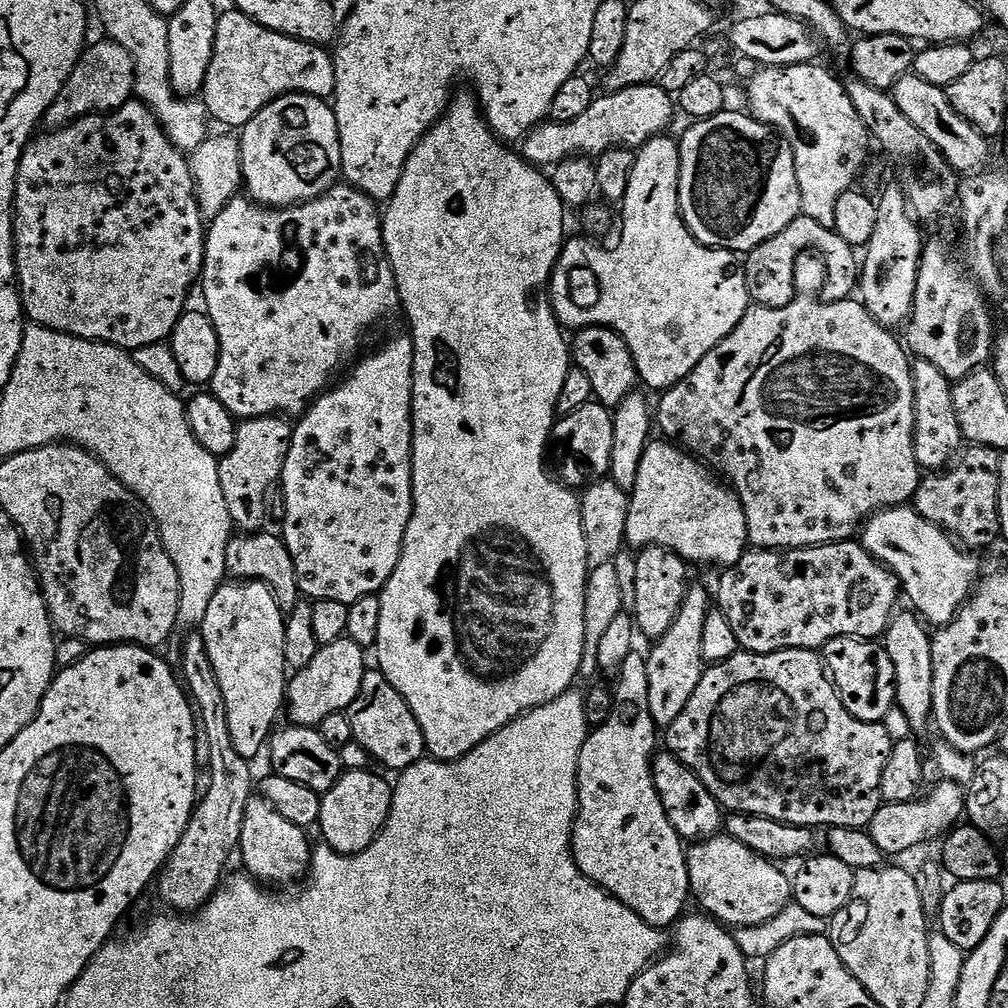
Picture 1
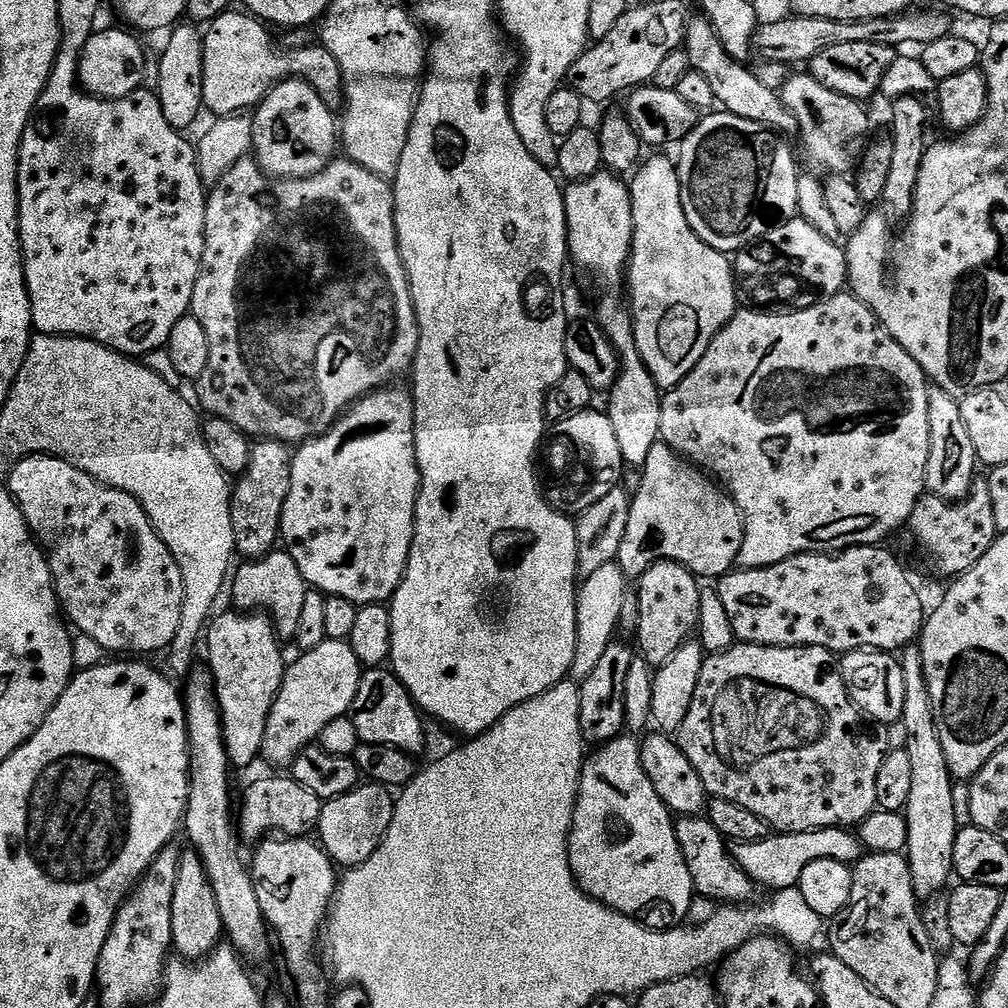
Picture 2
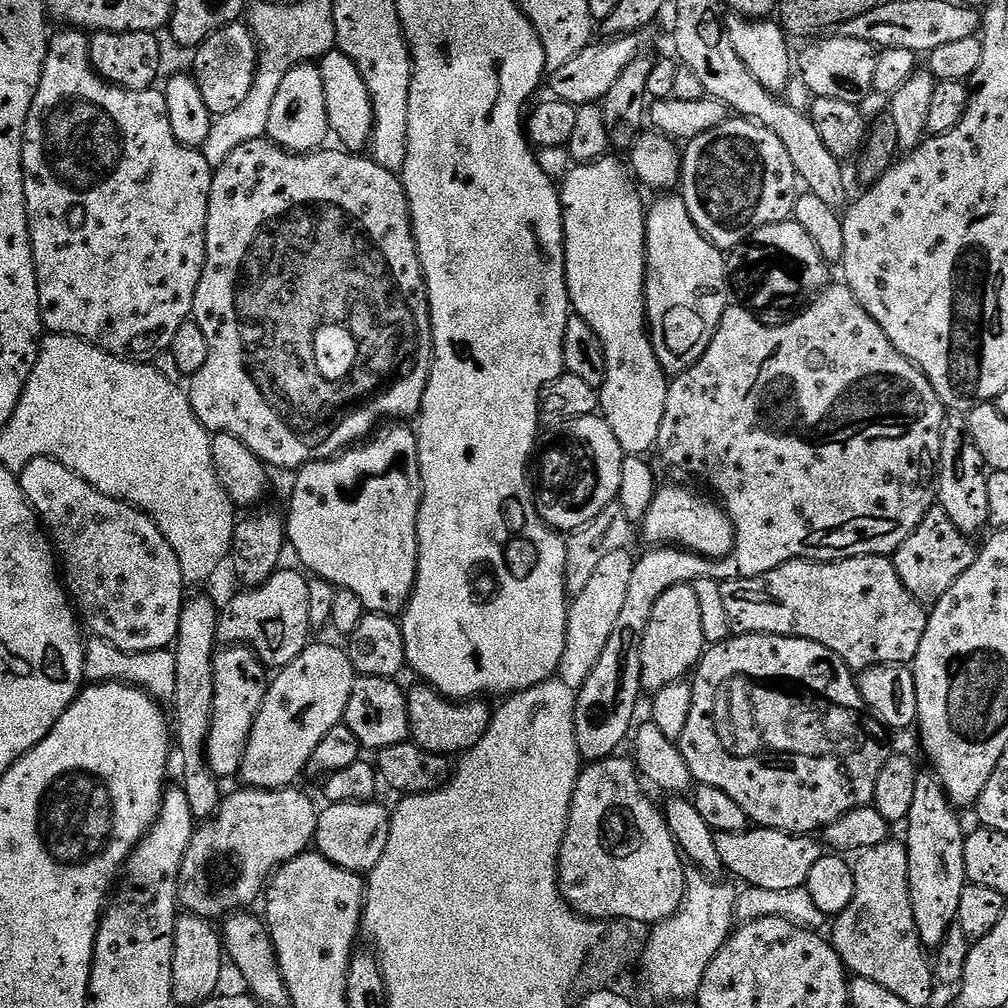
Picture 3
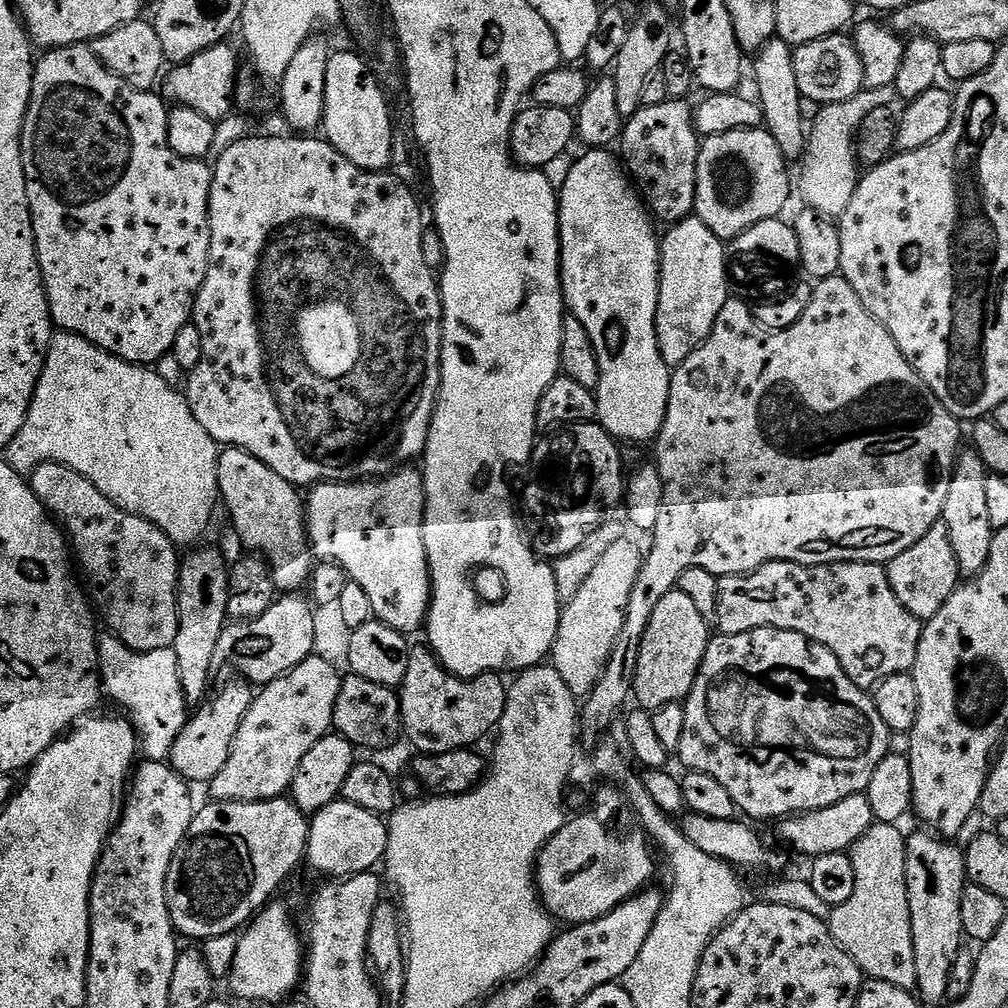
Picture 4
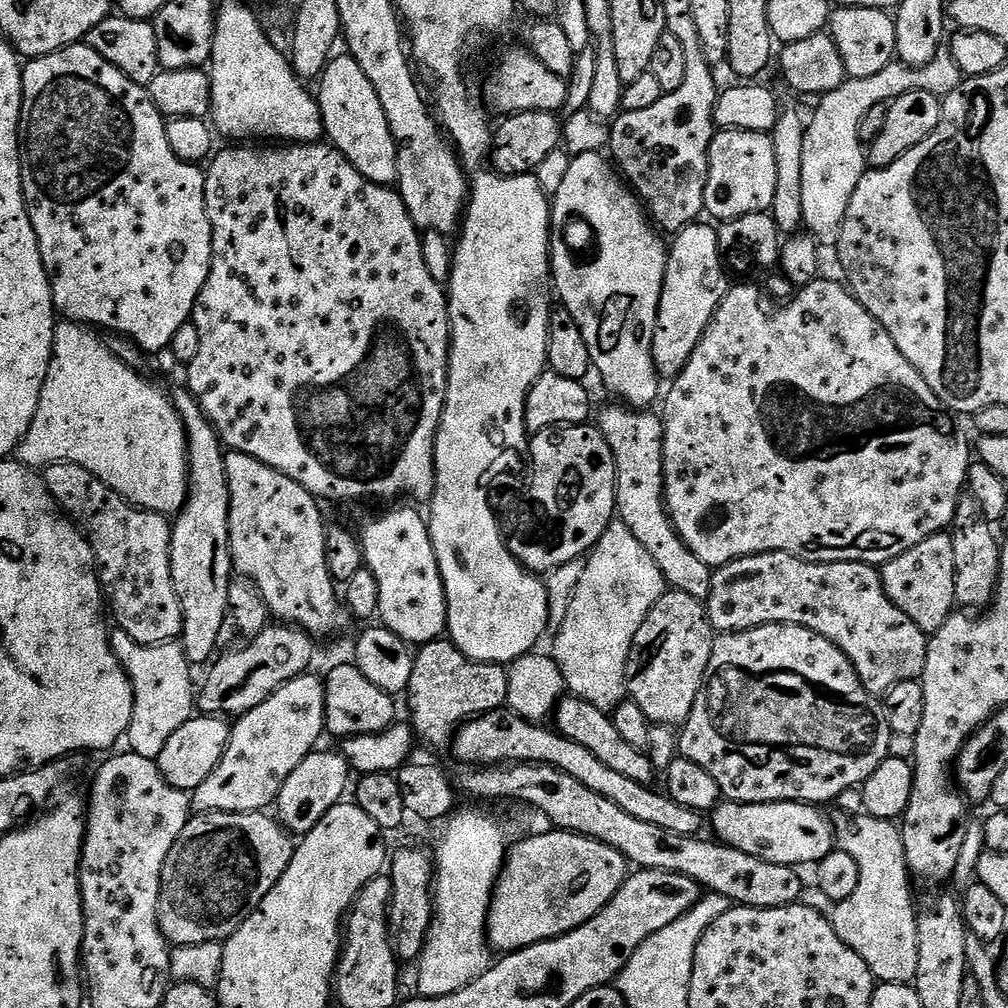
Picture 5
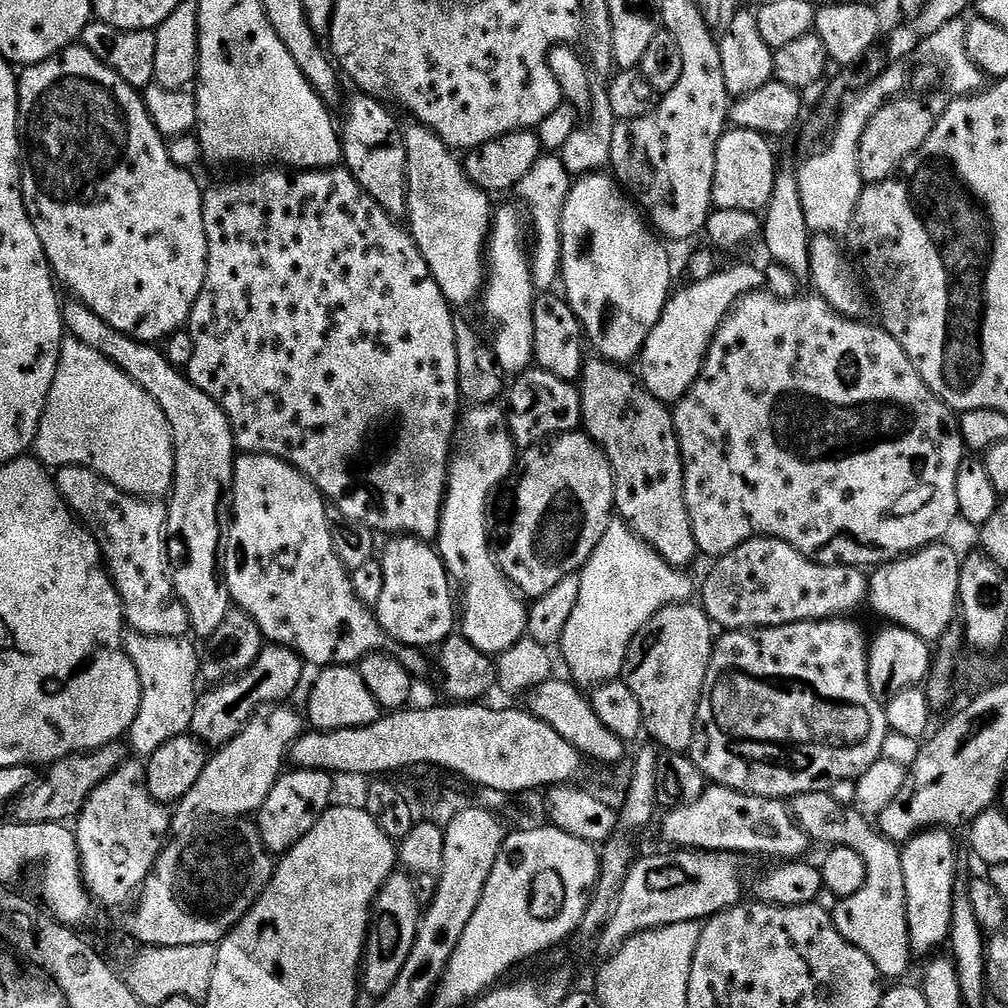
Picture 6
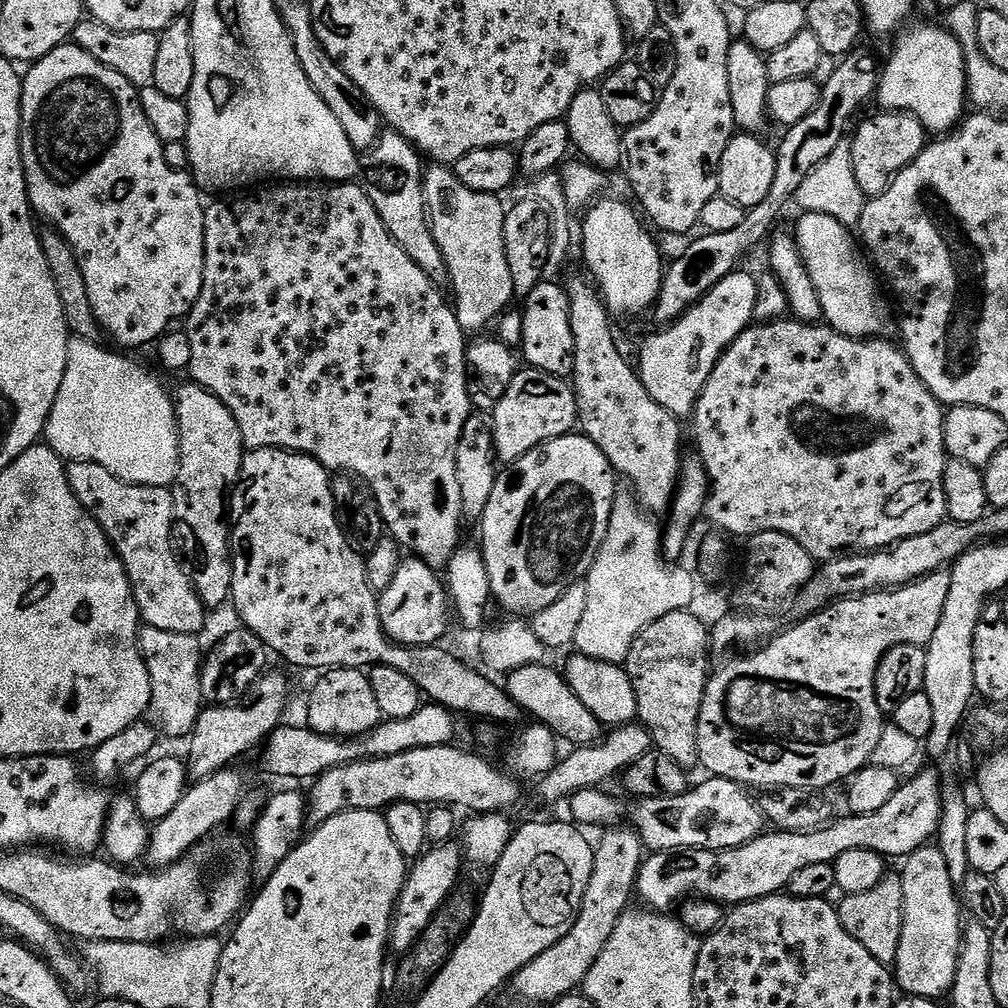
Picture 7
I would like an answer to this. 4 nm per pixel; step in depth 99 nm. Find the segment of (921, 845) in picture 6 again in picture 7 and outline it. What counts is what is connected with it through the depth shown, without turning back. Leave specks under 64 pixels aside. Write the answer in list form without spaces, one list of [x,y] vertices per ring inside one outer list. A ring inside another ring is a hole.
[[[925,846],[911,852],[903,864],[904,872],[899,877],[904,895],[904,921],[894,965],[894,983],[904,996],[939,1001],[940,996],[951,993],[954,974],[958,972],[962,904],[939,847]]]

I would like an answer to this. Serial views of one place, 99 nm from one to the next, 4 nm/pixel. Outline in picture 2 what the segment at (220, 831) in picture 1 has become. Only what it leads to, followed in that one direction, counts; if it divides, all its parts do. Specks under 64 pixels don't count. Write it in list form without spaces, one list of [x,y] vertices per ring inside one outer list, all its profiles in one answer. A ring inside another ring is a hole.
[[[195,850],[180,853],[178,876],[174,882],[174,900],[170,906],[170,930],[175,955],[189,962],[209,956],[224,936],[222,914],[218,914],[218,902],[214,902],[210,878],[206,874],[202,858]]]

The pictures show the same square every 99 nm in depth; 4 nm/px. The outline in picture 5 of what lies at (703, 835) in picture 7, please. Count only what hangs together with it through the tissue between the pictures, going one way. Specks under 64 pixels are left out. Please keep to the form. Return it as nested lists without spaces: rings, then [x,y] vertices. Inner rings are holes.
[[[725,799],[712,809],[710,828],[712,824],[716,831],[715,839],[719,843],[729,844],[731,848],[742,850],[746,854],[754,854],[754,858],[793,866],[815,866],[836,848],[836,833],[832,821],[820,812],[823,811],[817,805],[798,800],[741,804],[739,800]]]

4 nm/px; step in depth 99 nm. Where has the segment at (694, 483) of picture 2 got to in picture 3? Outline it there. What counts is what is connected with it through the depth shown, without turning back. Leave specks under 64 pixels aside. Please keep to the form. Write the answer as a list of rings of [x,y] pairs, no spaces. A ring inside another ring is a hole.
[[[672,484],[661,485],[657,489],[640,529],[649,547],[678,545],[708,559],[728,556],[735,540],[732,523],[719,503]]]

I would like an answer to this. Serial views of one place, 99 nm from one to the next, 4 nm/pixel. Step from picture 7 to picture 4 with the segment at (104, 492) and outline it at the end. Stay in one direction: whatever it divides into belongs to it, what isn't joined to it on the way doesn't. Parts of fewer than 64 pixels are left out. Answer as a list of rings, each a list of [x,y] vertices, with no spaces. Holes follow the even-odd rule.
[[[45,462],[38,465],[30,474],[30,483],[36,497],[66,533],[75,563],[79,571],[80,568],[84,571],[82,580],[86,585],[87,595],[99,619],[103,623],[104,620],[108,623],[107,631],[136,652],[171,648],[172,643],[178,638],[178,585],[181,561],[178,556],[176,560],[177,545],[146,518],[130,514],[114,502],[110,502],[110,498],[106,498],[106,494],[102,494],[102,490],[98,490],[94,482],[82,478],[82,474],[70,470],[65,464]]]

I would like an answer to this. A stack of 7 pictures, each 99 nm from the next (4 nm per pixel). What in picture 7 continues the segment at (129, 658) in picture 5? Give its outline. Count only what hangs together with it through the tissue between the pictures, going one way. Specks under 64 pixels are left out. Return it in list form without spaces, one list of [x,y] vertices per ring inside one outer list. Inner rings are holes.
[[[147,626],[140,629],[140,653],[144,656],[146,670],[150,674],[152,687],[152,703],[150,705],[150,720],[161,733],[168,736],[187,737],[196,724],[202,711],[200,694],[200,673],[202,671],[202,652],[200,656],[200,636],[190,634],[170,634],[166,630],[158,630]]]

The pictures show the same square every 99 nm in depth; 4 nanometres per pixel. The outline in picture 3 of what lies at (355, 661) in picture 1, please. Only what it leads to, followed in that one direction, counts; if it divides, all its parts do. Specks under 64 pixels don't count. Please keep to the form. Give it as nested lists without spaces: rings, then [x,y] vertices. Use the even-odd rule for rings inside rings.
[[[316,642],[309,643],[302,654],[298,654],[298,658],[294,658],[294,662],[290,662],[284,668],[279,669],[271,677],[268,693],[262,702],[262,706],[258,710],[258,718],[254,718],[254,726],[250,730],[250,738],[246,746],[246,754],[242,758],[242,766],[238,773],[239,779],[244,779],[243,783],[250,788],[290,788],[297,783],[296,779],[305,771],[309,771],[312,763],[312,755],[314,750],[318,750],[318,742],[322,742],[322,738],[326,738],[326,734],[330,734],[330,730],[334,730],[334,726],[344,723],[344,715],[346,714],[346,706],[350,702],[350,694],[352,687],[356,681],[358,673],[353,668],[347,651],[343,647],[335,648],[332,644],[316,644]]]

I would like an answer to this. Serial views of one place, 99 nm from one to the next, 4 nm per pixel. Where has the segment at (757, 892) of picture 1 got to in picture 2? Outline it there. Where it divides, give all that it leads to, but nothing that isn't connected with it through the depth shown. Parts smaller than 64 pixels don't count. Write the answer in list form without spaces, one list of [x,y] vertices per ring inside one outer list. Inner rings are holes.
[[[703,815],[682,816],[675,821],[678,846],[686,858],[690,878],[696,887],[696,896],[720,904],[742,904],[753,899],[754,885],[743,870],[736,865],[724,836]]]

